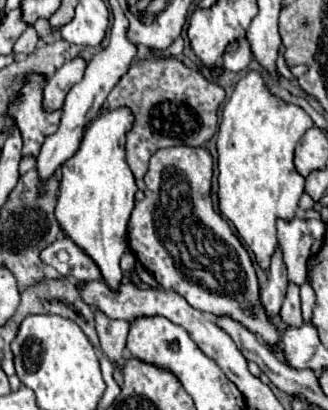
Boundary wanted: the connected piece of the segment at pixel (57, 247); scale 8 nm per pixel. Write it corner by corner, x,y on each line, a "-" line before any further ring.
68,238
56,240
50,244
50,248
44,248
42,260
46,260
46,264
54,266
58,272
70,272
78,280
102,280
96,262

